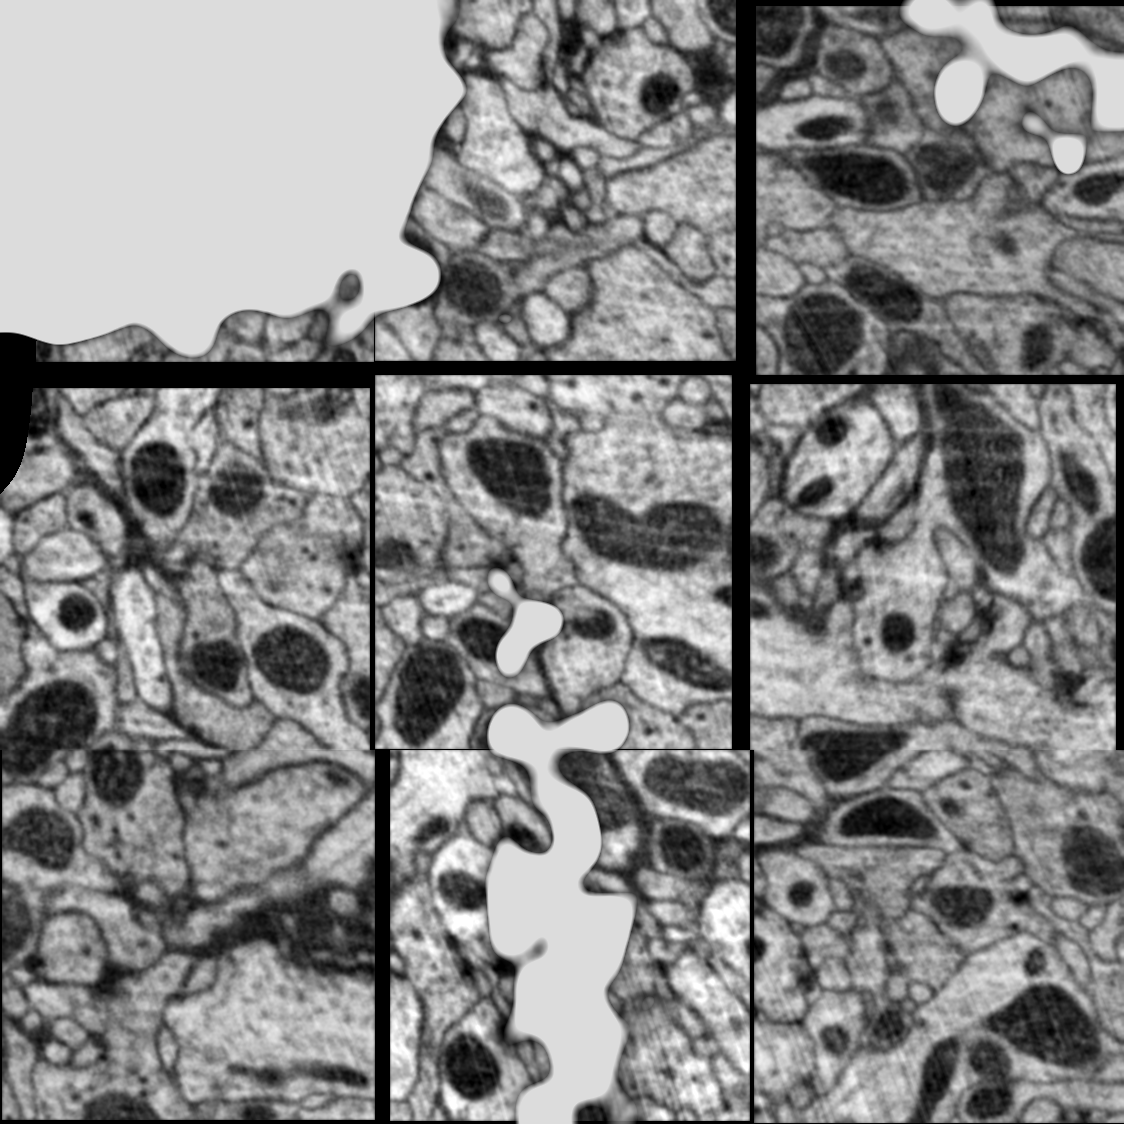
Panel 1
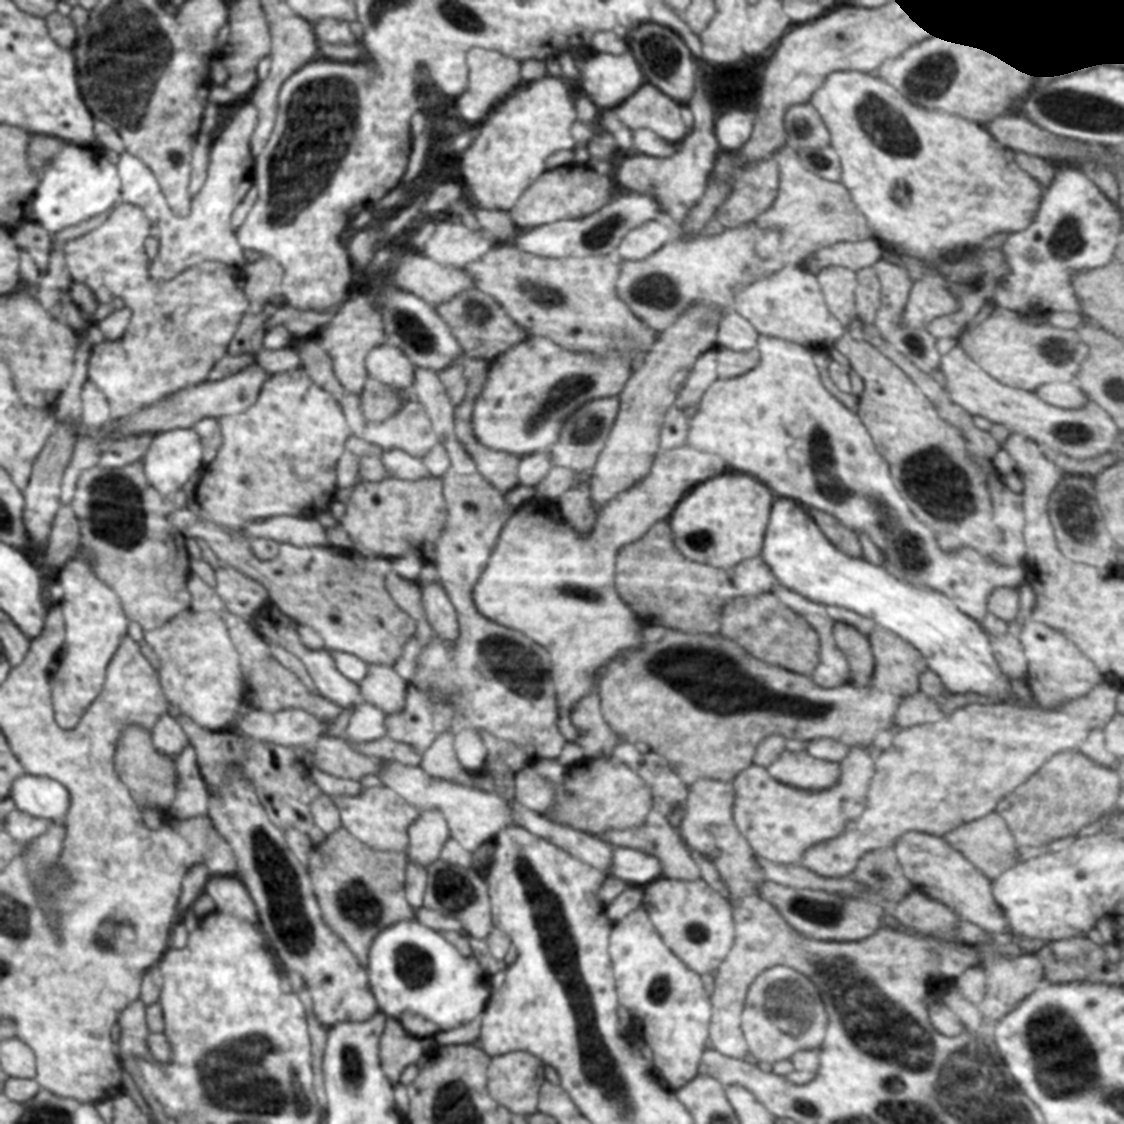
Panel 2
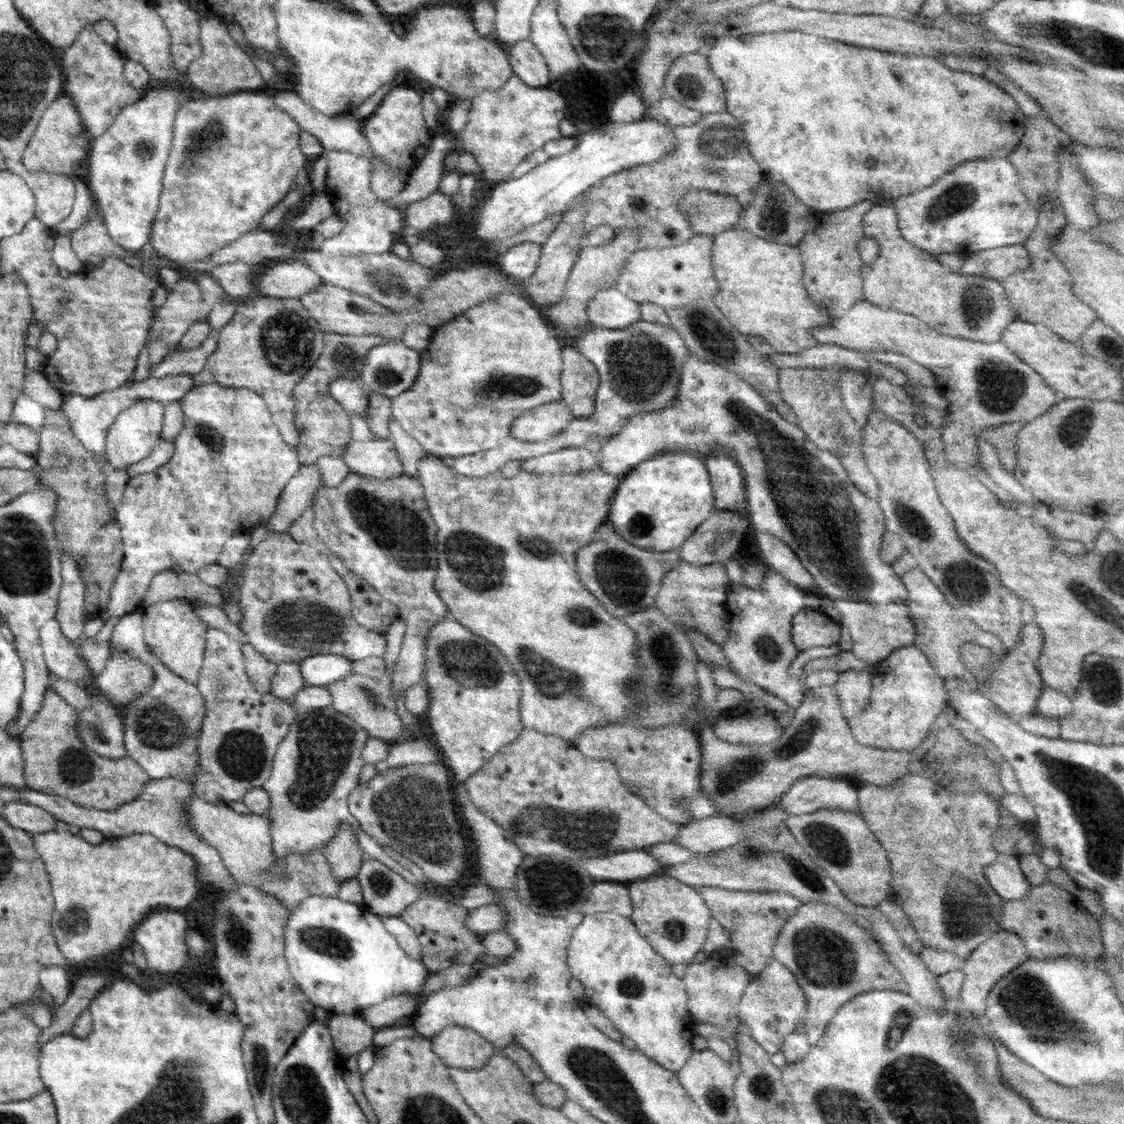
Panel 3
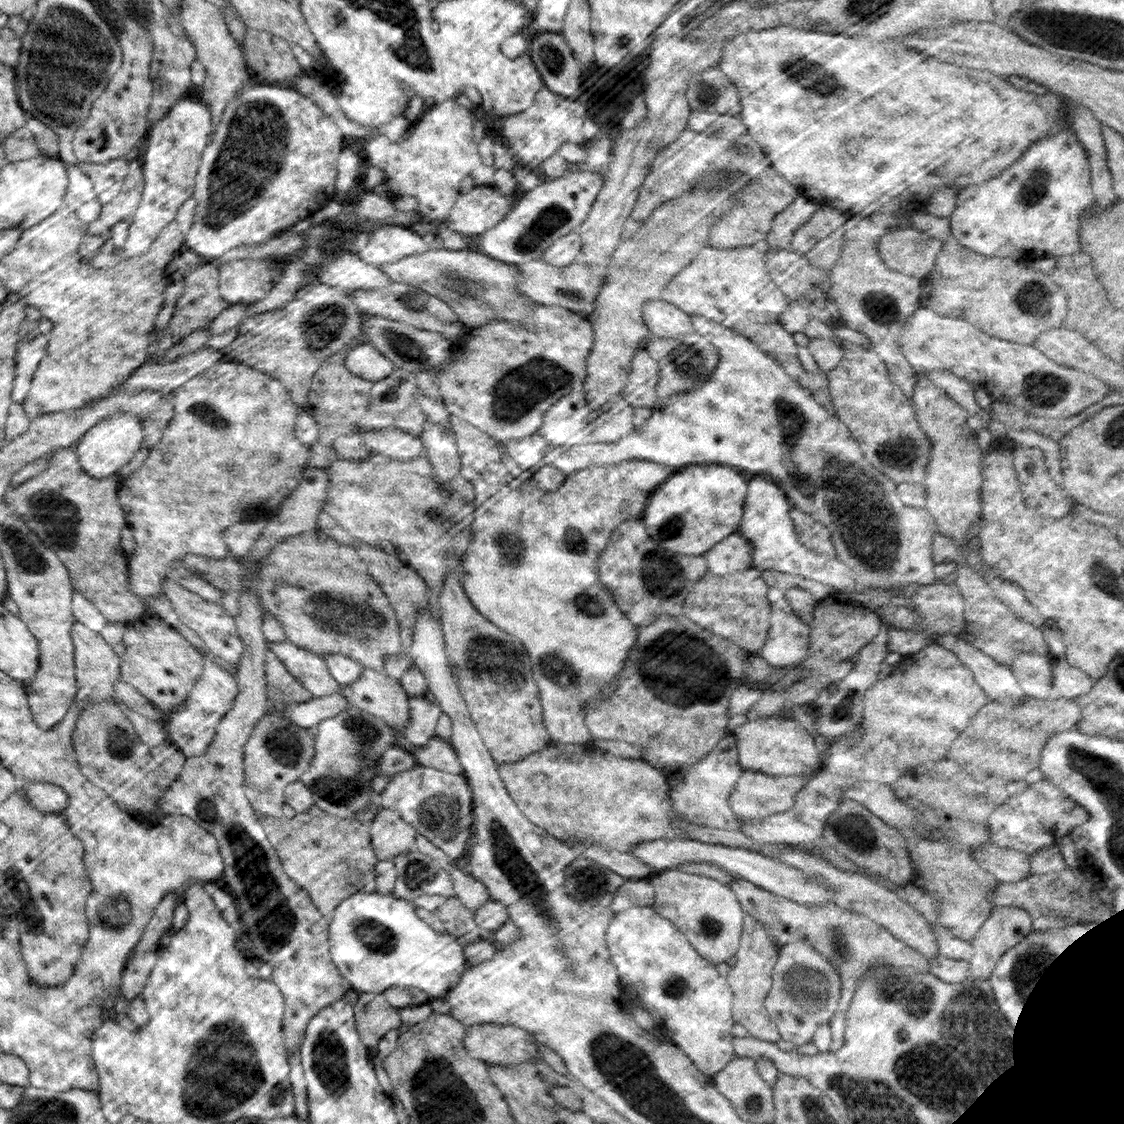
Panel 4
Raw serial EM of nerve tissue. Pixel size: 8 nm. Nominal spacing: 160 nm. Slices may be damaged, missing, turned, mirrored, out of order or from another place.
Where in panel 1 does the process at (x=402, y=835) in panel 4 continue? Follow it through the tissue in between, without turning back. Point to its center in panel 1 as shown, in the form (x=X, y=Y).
(x=484, y=823)

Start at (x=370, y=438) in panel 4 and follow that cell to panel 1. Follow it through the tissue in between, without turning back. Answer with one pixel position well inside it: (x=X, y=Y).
(x=518, y=408)

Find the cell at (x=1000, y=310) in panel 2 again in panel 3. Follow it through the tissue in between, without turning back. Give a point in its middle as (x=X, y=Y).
(x=906, y=279)

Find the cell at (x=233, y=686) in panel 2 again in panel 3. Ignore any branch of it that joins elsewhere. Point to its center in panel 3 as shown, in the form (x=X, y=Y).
(x=125, y=678)

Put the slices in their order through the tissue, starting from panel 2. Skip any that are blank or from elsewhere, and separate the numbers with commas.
2, 4, 3, 1

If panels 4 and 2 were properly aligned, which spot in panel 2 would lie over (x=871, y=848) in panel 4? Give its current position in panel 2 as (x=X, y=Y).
(x=887, y=888)

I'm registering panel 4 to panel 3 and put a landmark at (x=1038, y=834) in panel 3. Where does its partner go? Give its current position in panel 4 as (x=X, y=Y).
(x=1052, y=817)

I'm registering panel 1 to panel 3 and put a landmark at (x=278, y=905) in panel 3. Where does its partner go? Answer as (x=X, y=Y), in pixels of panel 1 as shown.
(x=434, y=850)

